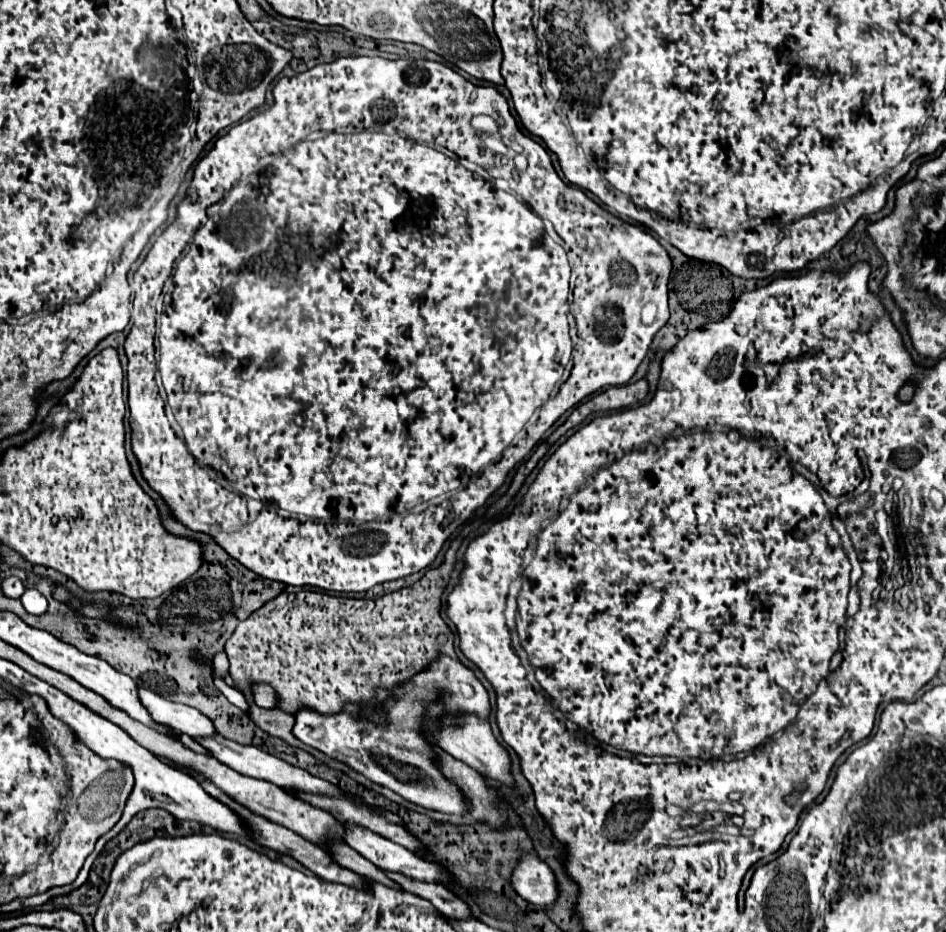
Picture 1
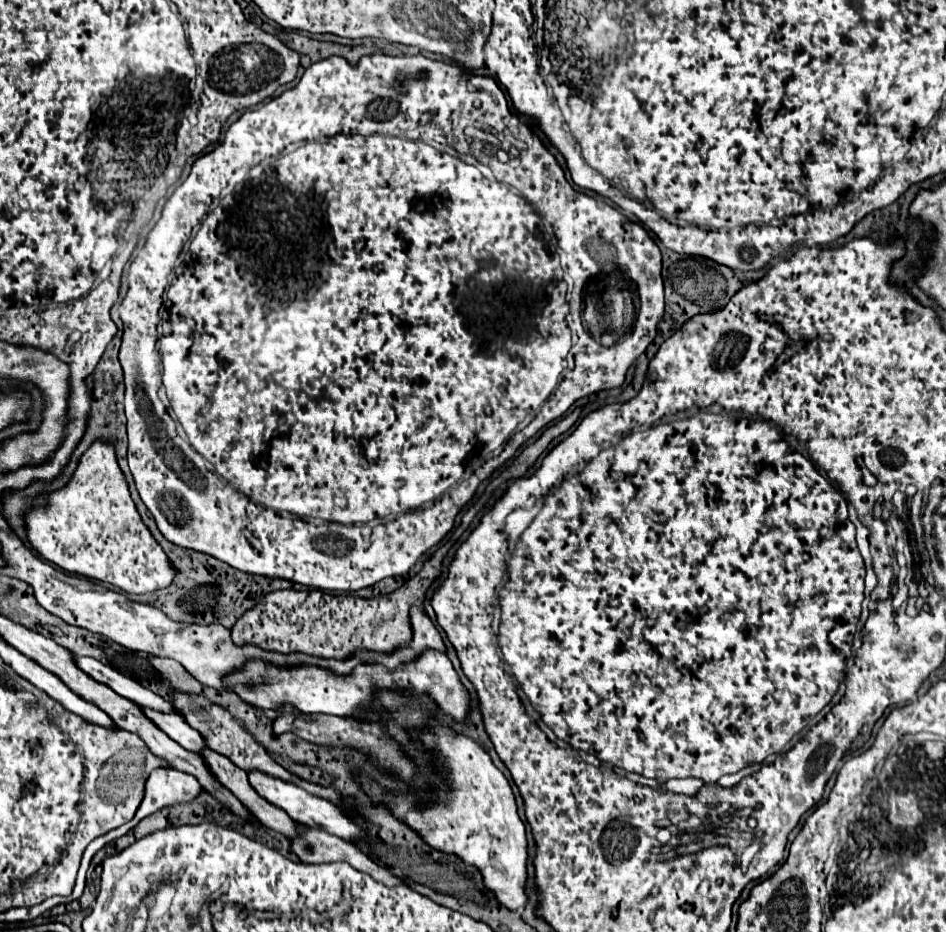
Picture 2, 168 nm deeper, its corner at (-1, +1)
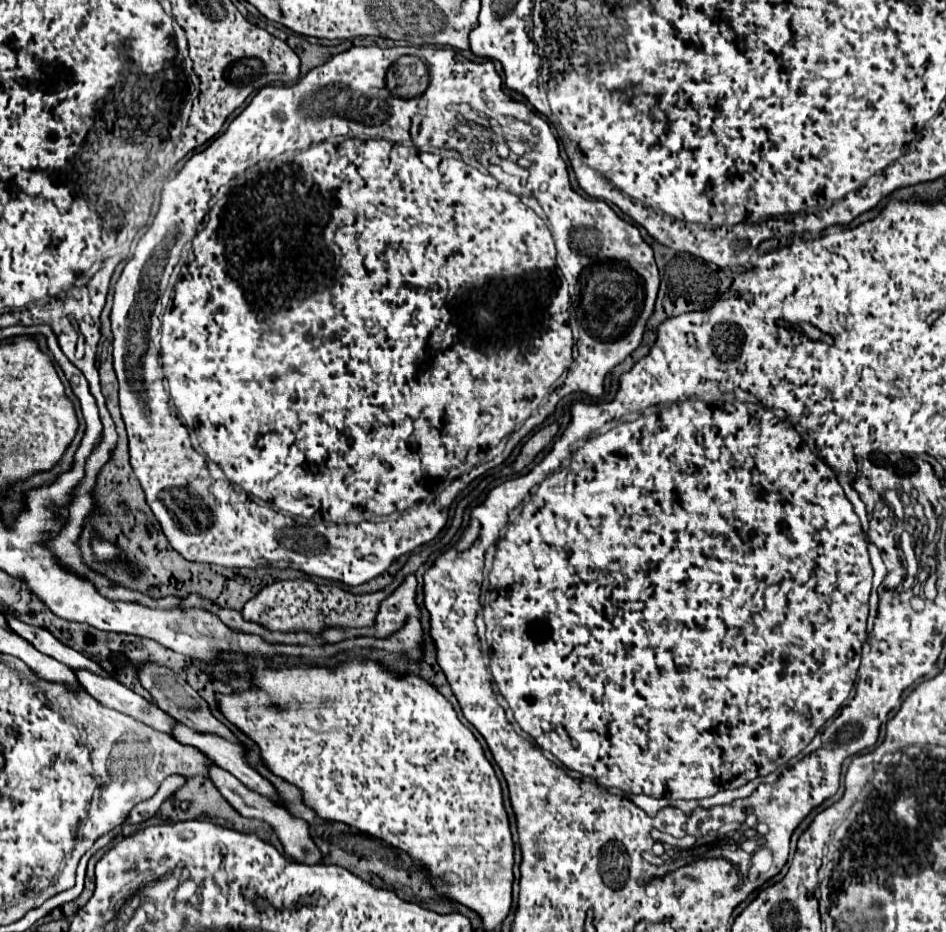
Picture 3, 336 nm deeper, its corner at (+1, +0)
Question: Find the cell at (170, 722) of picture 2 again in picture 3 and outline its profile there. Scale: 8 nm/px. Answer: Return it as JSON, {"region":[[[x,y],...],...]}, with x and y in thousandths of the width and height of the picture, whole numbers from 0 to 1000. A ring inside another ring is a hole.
{"region":[[[82,719],[80,725],[89,740],[93,740],[93,745],[97,745],[97,749],[101,749],[108,758],[118,758],[129,766],[140,766],[140,770],[148,770],[148,775],[161,779],[163,783],[182,783],[182,770],[175,764],[171,764],[163,753],[123,732],[121,727],[108,727],[93,719]]]}

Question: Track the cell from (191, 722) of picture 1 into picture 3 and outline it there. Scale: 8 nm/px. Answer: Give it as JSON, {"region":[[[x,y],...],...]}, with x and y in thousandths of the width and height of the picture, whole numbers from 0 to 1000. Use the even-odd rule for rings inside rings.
{"region":[[[6,661],[11,674],[23,682],[25,687],[30,687],[38,697],[42,697],[49,704],[55,704],[63,710],[68,710],[70,715],[74,715],[76,719],[101,719],[101,723],[110,723],[110,719],[106,719],[106,715],[101,710],[97,710],[93,704],[80,700],[78,695],[66,691],[63,687],[59,687],[49,674],[38,674],[38,672],[30,672],[25,667],[21,667],[19,663]]]}

